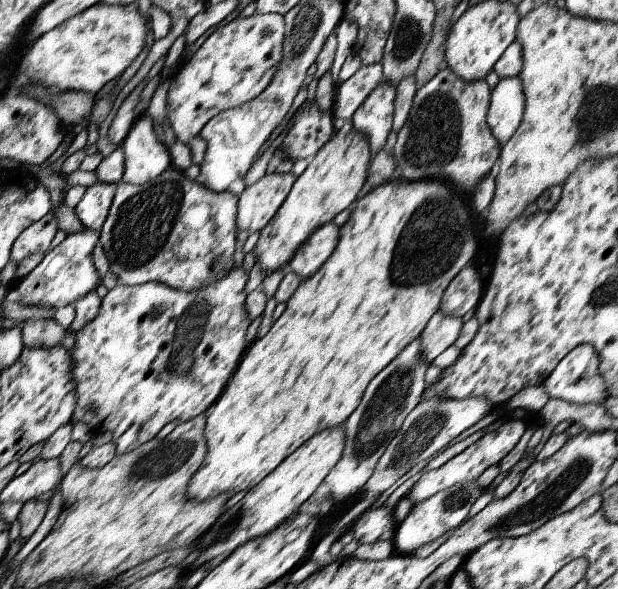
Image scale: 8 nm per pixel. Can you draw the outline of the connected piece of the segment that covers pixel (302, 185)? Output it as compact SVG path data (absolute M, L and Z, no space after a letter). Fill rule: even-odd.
M352 128L348 133L336 133L315 154L312 162L297 177L286 200L261 230L259 240L253 248L257 262L266 271L288 269L287 264L305 240L323 224L333 221L334 217L346 210L358 198L369 172L373 158L369 147L368 135Z

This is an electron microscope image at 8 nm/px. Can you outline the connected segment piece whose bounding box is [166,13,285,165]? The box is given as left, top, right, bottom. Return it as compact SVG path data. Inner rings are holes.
M254 13L249 17L234 19L212 32L184 66L180 59L177 61L169 78L170 85L166 96L167 118L175 132L176 140L190 148L194 163L200 165L205 157L207 142L201 137L201 130L206 123L222 111L239 107L260 96L272 82L283 57L284 35L285 20L281 14Z

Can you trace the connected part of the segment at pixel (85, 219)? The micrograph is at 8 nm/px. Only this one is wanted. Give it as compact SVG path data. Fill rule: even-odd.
M96 181L74 208L86 229L99 230L108 216L118 183Z

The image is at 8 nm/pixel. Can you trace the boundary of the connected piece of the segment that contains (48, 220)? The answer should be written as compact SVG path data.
M52 210L28 228L25 228L20 236L16 237L11 248L11 260L19 263L27 256L44 252L50 248L54 234L58 232L59 224Z

